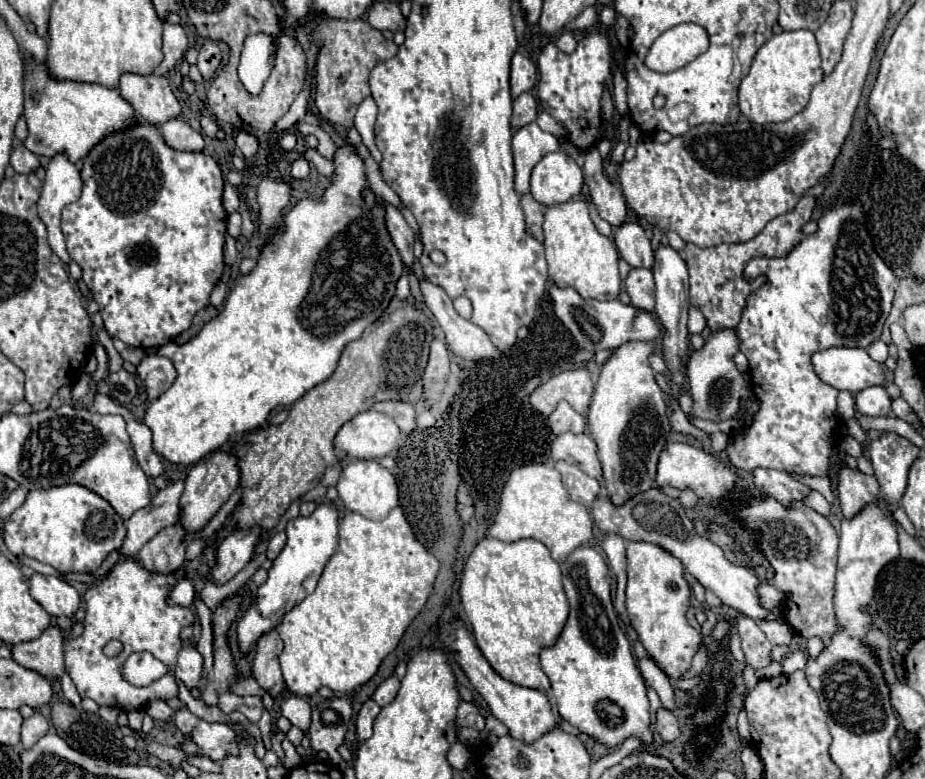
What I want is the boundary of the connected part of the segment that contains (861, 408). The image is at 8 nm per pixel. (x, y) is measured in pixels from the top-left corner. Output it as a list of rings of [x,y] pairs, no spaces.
[[[867,387],[855,395],[855,405],[861,415],[887,417],[891,413],[891,399],[883,387]]]

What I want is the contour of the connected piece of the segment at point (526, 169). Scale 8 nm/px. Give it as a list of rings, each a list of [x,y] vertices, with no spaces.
[[[529,123],[513,135],[513,157],[515,157],[515,189],[517,193],[529,191],[529,177],[533,167],[551,151],[559,151],[561,143],[555,135],[539,129],[537,123]]]

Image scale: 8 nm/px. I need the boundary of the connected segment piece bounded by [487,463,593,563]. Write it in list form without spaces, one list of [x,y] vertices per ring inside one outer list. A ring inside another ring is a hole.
[[[529,463],[525,467],[517,467],[517,471],[511,471],[503,491],[501,491],[501,501],[499,501],[499,511],[487,531],[489,537],[495,537],[499,541],[505,541],[505,543],[511,543],[511,541],[519,541],[519,539],[525,539],[525,537],[531,537],[531,539],[537,539],[541,541],[549,551],[551,551],[551,557],[557,561],[557,563],[563,563],[565,557],[577,549],[579,545],[585,545],[591,535],[593,535],[593,519],[587,511],[587,507],[583,507],[581,503],[575,503],[569,499],[569,493],[565,491],[563,487],[563,481],[561,481],[561,475],[555,471],[553,465],[547,465],[547,463]]]

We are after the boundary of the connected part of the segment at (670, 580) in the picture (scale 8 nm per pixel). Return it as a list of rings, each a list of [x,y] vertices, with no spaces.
[[[625,541],[627,547],[627,613],[631,619],[631,625],[639,633],[639,639],[643,647],[647,649],[649,657],[659,663],[659,667],[673,679],[679,679],[681,673],[691,665],[693,655],[697,653],[701,645],[701,635],[687,623],[687,609],[689,609],[689,597],[691,589],[689,583],[683,577],[683,563],[673,557],[669,551],[655,543],[645,541]]]

